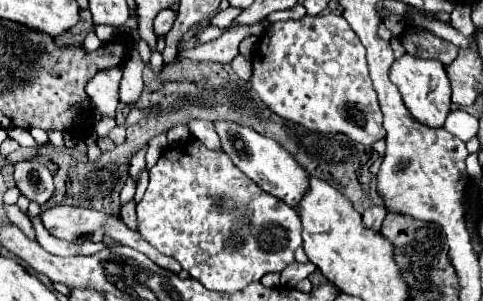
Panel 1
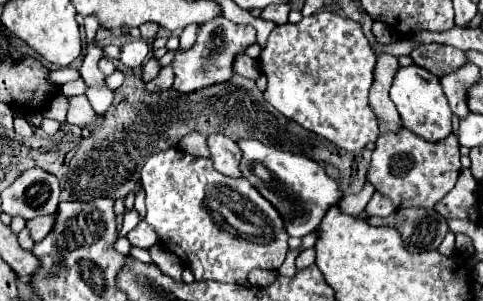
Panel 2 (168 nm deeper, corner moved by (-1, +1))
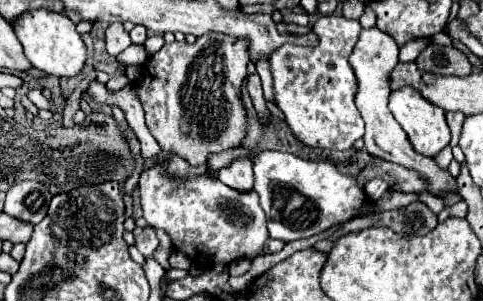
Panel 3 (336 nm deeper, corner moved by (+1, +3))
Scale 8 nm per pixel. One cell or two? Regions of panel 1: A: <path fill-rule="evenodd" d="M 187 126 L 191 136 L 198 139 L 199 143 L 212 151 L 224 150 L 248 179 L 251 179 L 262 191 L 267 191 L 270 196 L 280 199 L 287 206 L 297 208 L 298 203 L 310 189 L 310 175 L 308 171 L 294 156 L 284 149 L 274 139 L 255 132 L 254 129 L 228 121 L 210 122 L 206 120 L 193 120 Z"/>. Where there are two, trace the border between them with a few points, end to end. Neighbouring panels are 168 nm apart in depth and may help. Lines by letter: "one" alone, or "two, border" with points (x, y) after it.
A: two, border (214, 122), (213, 125), (220, 139), (222, 149)

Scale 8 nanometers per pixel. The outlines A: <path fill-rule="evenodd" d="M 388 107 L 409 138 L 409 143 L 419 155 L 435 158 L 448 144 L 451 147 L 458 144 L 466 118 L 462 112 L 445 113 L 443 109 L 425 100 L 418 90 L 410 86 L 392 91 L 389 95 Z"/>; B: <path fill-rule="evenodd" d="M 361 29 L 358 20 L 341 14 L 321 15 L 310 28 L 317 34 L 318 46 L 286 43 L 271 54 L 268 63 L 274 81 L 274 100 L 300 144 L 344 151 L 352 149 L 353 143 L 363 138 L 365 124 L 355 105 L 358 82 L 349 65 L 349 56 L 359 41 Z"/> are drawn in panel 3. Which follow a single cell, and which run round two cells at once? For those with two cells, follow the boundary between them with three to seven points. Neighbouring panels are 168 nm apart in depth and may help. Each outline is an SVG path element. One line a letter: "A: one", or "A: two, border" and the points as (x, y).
A: two, border (446, 113), (445, 120), (451, 135), (450, 143)
B: one

